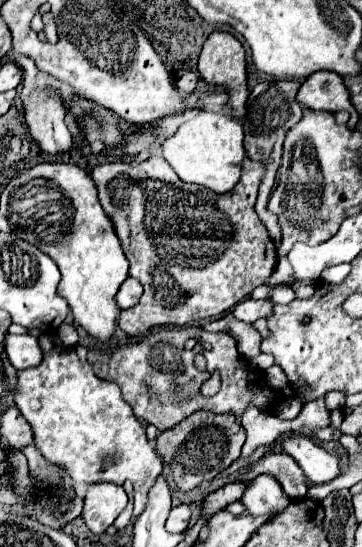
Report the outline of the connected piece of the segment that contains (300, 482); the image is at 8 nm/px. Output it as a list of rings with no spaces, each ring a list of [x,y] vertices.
[[[284,452],[280,454],[266,454],[248,474],[236,478],[236,480],[252,480],[258,474],[270,474],[276,476],[280,482],[282,490],[292,498],[292,500],[302,500],[306,496],[308,484],[302,468],[294,462],[292,456],[286,456]]]

